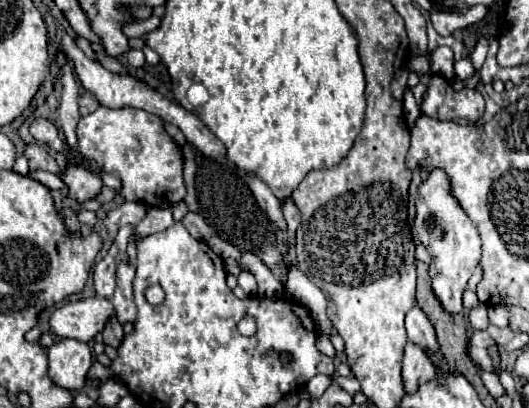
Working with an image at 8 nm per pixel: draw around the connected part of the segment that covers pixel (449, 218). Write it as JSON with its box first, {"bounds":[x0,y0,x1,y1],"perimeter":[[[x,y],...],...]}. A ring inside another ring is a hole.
{"bounds":[413,169,481,315],"perimeter":[[[433,169],[427,181],[423,181],[423,185],[419,187],[413,235],[419,237],[419,241],[431,255],[429,275],[433,279],[433,293],[437,295],[439,303],[451,315],[461,313],[461,295],[481,259],[481,237],[469,221],[469,217],[465,215],[465,211],[461,209],[461,205],[457,203],[457,199],[451,195],[449,179],[441,169]]]}

